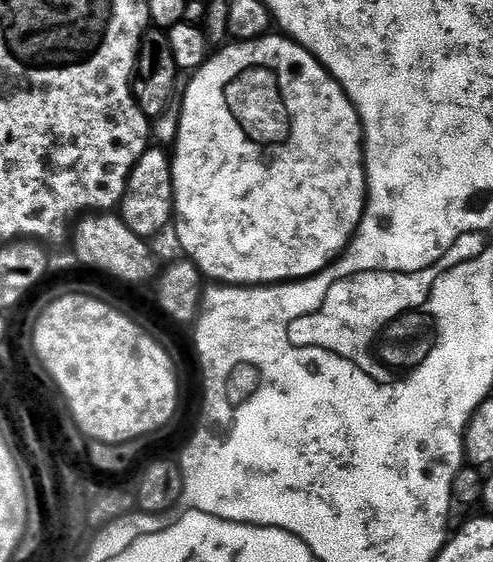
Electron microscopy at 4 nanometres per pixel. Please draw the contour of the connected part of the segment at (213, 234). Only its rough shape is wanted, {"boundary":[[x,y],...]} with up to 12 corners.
{"boundary":[[283,34],[191,73],[181,253],[316,276],[368,200],[364,128]]}

